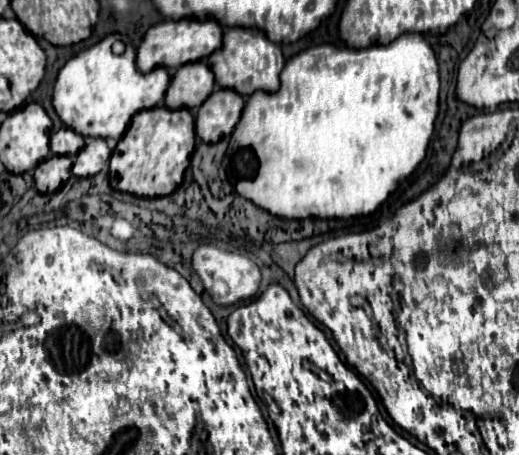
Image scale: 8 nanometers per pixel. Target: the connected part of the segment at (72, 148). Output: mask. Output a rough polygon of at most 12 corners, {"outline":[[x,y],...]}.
{"outline":[[68,127],[50,137],[54,155],[76,155],[84,137]]}

